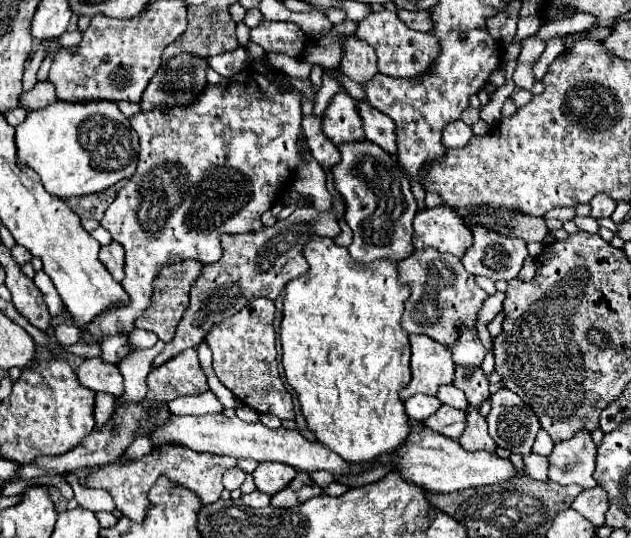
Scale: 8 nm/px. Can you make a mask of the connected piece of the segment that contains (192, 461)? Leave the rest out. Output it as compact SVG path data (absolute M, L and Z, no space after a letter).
M163 445L153 449L149 455L145 455L139 461L129 461L129 463L109 463L105 469L97 469L87 477L89 487L101 487L107 489L115 501L115 507L123 513L129 515L133 521L143 521L145 519L145 509L149 507L147 493L155 485L159 475L167 475L173 483L183 485L191 491L195 491L203 505L209 505L221 497L223 483L221 477L225 469L233 467L235 459L227 455L211 455L211 453L197 453L191 449L181 449L179 445Z

